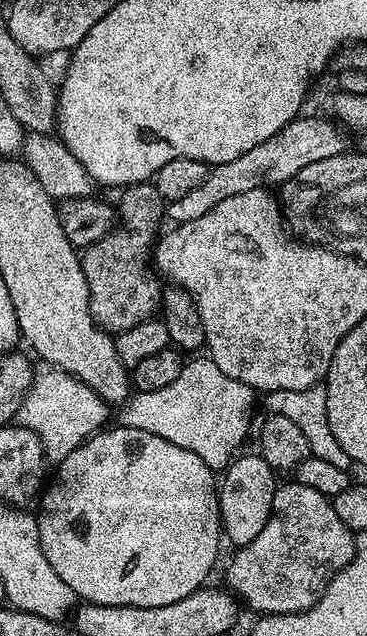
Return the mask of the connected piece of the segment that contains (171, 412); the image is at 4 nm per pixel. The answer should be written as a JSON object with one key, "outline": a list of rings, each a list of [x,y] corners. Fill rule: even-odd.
{"outline":[[[198,356],[202,357],[183,364],[180,375],[176,375],[168,387],[135,392],[125,406],[124,424],[160,435],[160,439],[168,439],[168,443],[176,443],[176,447],[184,447],[184,451],[192,451],[192,455],[204,459],[210,469],[225,471],[241,450],[238,448],[250,429],[256,393],[244,383],[224,375],[209,356]]]}

